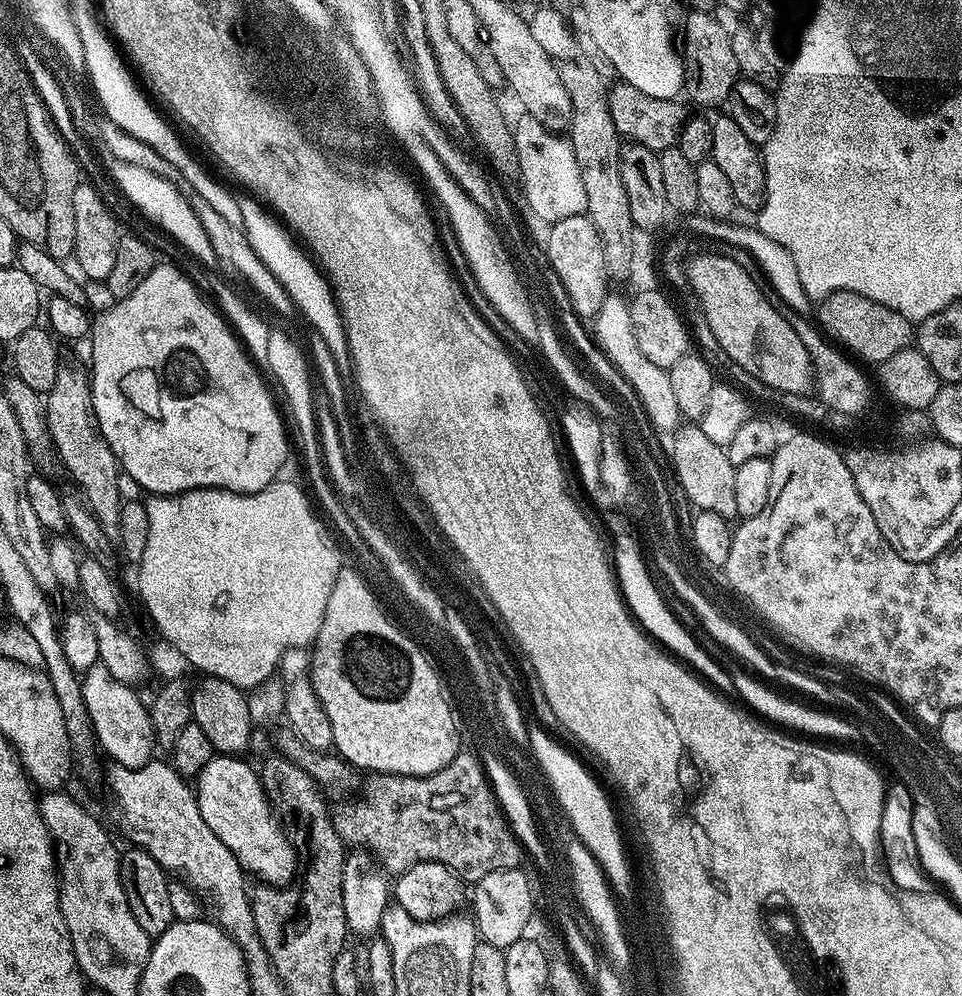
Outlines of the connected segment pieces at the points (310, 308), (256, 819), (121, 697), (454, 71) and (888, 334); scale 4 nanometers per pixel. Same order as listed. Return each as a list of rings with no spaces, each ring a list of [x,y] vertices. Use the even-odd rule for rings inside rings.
[[[250,196],[245,197],[238,200],[242,215],[240,226],[247,236],[250,246],[268,270],[281,282],[282,287],[296,305],[297,311],[302,316],[304,314],[309,324],[318,332],[332,356],[339,376],[342,378],[349,376],[350,378],[354,369],[351,352],[348,348],[347,332],[344,328],[343,316],[336,304],[336,298],[332,293],[331,284],[327,277],[324,276],[315,261],[306,252],[304,254],[300,250],[301,245],[289,235],[258,200]]]
[[[216,754],[194,780],[196,801],[206,826],[218,834],[220,841],[238,858],[245,873],[254,875],[268,886],[288,886],[297,879],[298,853],[274,811],[274,805],[260,785],[257,769],[251,768],[244,758],[232,754]]]
[[[99,662],[92,664],[82,672],[82,697],[86,702],[86,709],[90,714],[95,743],[122,768],[141,768],[153,759],[158,745],[155,731],[151,724],[149,705],[140,701],[140,696],[131,684],[118,682],[110,670]]]
[[[444,8],[428,10],[425,14],[425,20],[426,34],[429,45],[433,48],[433,56],[437,60],[438,73],[441,75],[442,82],[445,83],[446,90],[449,91],[450,98],[453,99],[454,106],[458,108],[458,112],[465,119],[469,137],[474,141],[475,147],[488,148],[489,155],[492,155],[489,165],[495,175],[497,172],[506,183],[514,184],[514,186],[519,185],[521,176],[513,125],[510,120],[508,124],[507,118],[504,117],[504,112],[500,109],[495,94],[492,93],[489,78],[482,78],[478,74],[478,69],[474,66],[470,54],[461,50],[457,42],[451,38],[450,32],[447,30]]]
[[[843,290],[829,292],[823,300],[819,301],[818,314],[819,310],[819,327],[841,349],[847,350],[853,357],[861,356],[862,359],[869,360],[872,366],[878,366],[881,361],[901,352],[903,348],[909,347],[913,343],[913,321],[902,318],[902,314],[898,314],[857,292]]]

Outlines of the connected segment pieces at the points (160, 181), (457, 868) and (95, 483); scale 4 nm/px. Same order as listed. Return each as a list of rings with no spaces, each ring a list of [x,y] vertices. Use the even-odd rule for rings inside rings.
[[[109,159],[106,164],[106,170],[111,178],[111,181],[120,188],[121,192],[152,222],[162,228],[168,235],[172,236],[186,251],[190,252],[191,256],[198,264],[207,270],[215,269],[216,264],[220,262],[220,257],[215,252],[209,236],[205,232],[205,228],[201,220],[198,218],[198,213],[191,206],[191,201],[185,198],[176,190],[171,179],[162,178],[145,168],[129,165],[124,161]]]
[[[461,750],[456,753],[456,757],[446,766],[442,766],[442,770],[438,770],[429,776],[395,776],[389,772],[381,772],[372,774],[367,777],[368,785],[364,788],[364,793],[360,797],[349,799],[347,802],[340,802],[335,805],[334,811],[331,813],[332,825],[338,830],[340,837],[344,839],[345,845],[351,846],[356,850],[363,850],[371,854],[382,865],[383,871],[388,874],[399,874],[410,870],[419,864],[426,862],[434,862],[435,864],[445,864],[452,872],[455,872],[464,882],[475,882],[486,878],[486,874],[490,874],[494,870],[502,870],[503,868],[521,867],[520,854],[522,856],[522,847],[511,825],[505,819],[504,813],[501,811],[500,803],[496,799],[493,788],[489,783],[489,778],[481,764],[479,758],[473,755],[471,751]]]
[[[67,362],[61,363],[52,389],[46,394],[46,415],[55,455],[57,457],[60,455],[65,470],[80,487],[81,494],[85,496],[81,497],[96,515],[100,529],[109,538],[119,537],[122,472],[117,465],[116,455],[112,453],[106,438],[100,433],[100,424],[96,420],[96,411],[92,405],[90,376],[85,369],[83,372],[80,368],[71,368]]]

